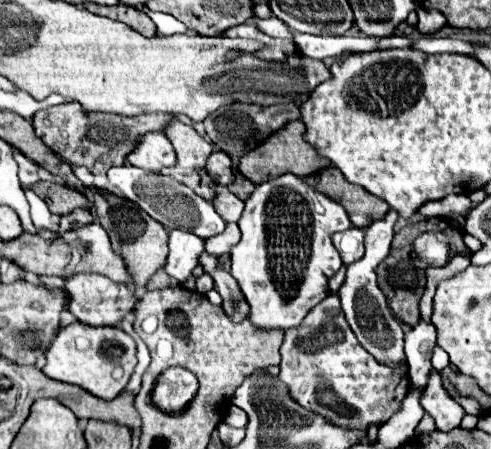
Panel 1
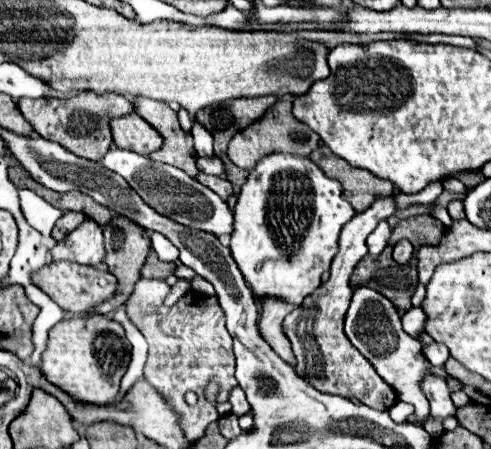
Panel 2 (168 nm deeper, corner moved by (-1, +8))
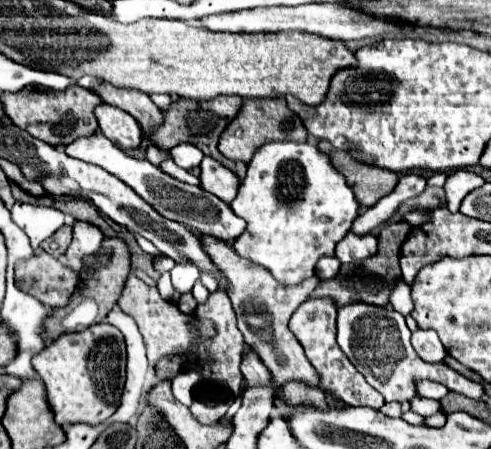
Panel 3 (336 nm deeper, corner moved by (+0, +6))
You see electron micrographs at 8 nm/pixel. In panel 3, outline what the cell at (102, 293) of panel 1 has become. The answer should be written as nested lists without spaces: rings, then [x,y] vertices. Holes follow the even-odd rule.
[[[42,252],[14,266],[16,286],[32,294],[46,306],[66,306],[70,294],[78,288],[78,274],[62,266],[54,256]]]

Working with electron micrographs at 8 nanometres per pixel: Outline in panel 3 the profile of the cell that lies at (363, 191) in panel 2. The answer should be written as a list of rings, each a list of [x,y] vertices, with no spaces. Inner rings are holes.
[[[324,140],[318,142],[318,148],[328,154],[332,158],[332,166],[346,176],[348,184],[356,194],[356,200],[364,208],[374,206],[398,184],[398,174],[388,174],[388,170],[376,170],[376,166],[364,166],[364,162],[356,162],[350,154],[344,154],[344,150],[332,150],[332,146],[328,146],[328,142]]]

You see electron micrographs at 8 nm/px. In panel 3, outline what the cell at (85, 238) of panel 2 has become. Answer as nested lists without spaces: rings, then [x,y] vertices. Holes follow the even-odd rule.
[[[74,222],[72,236],[72,244],[66,250],[68,260],[82,260],[84,256],[94,254],[104,240],[104,234],[88,222]]]

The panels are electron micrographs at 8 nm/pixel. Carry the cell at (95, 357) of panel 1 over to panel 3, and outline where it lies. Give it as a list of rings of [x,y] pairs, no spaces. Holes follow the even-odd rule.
[[[108,322],[94,324],[82,332],[62,334],[32,358],[32,366],[44,382],[54,422],[62,428],[78,422],[96,426],[120,406],[126,380],[126,344],[120,330]]]

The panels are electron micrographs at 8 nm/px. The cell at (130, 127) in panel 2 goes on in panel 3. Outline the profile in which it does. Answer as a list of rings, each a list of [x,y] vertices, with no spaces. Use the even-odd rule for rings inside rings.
[[[100,104],[96,110],[96,120],[106,138],[110,138],[122,150],[134,150],[140,146],[142,128],[140,124],[124,110],[110,104]]]

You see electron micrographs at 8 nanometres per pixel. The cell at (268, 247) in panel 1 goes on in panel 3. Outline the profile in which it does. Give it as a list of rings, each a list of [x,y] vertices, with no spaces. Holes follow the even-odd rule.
[[[266,142],[248,164],[246,178],[240,184],[238,196],[230,204],[236,216],[248,222],[244,234],[234,240],[234,250],[268,268],[270,274],[282,284],[298,284],[314,276],[316,262],[322,256],[334,256],[334,248],[350,232],[354,218],[358,216],[360,204],[354,198],[346,178],[332,166],[328,156],[310,142]]]

